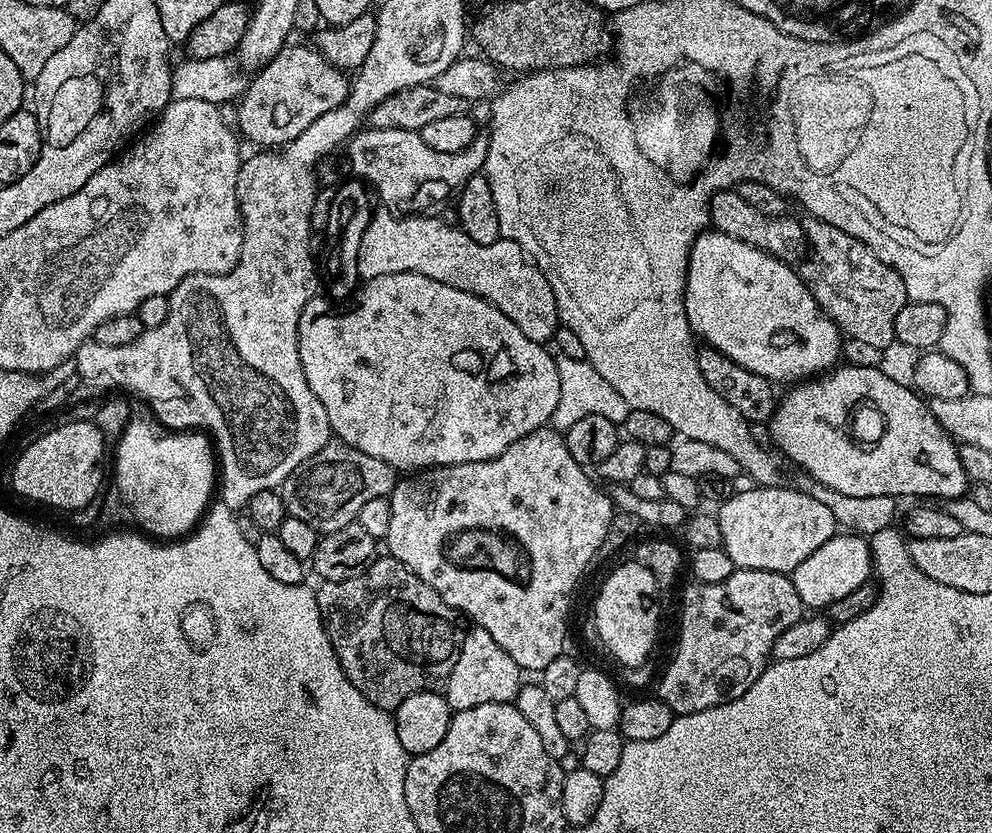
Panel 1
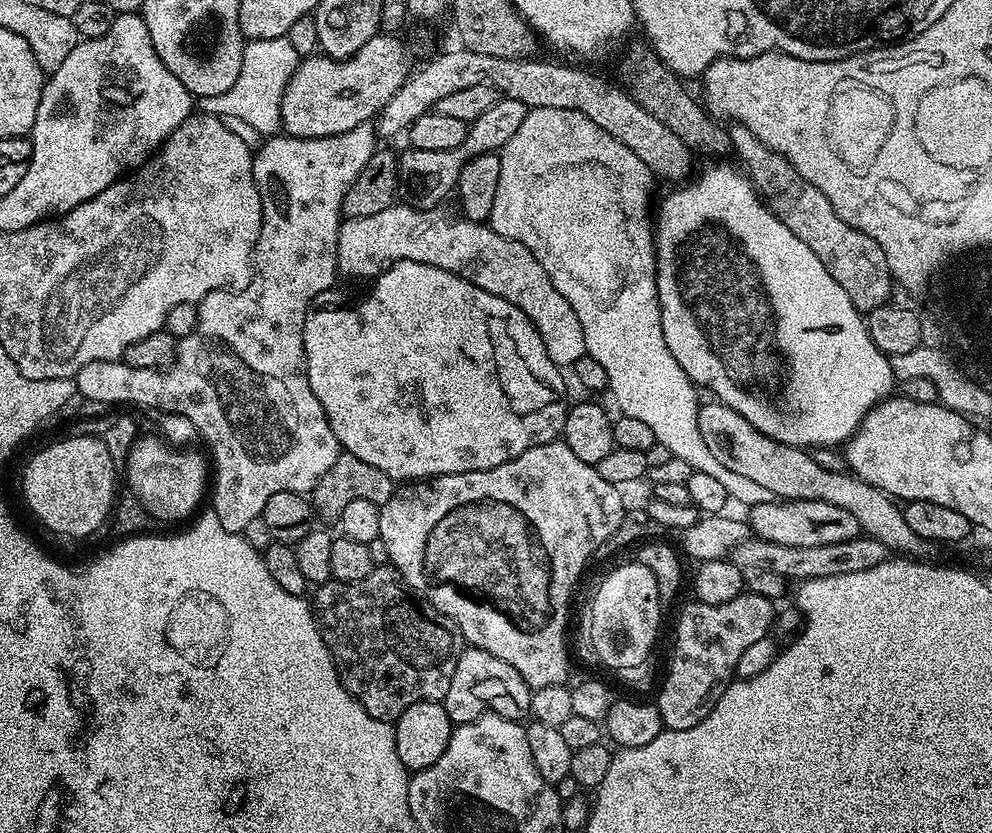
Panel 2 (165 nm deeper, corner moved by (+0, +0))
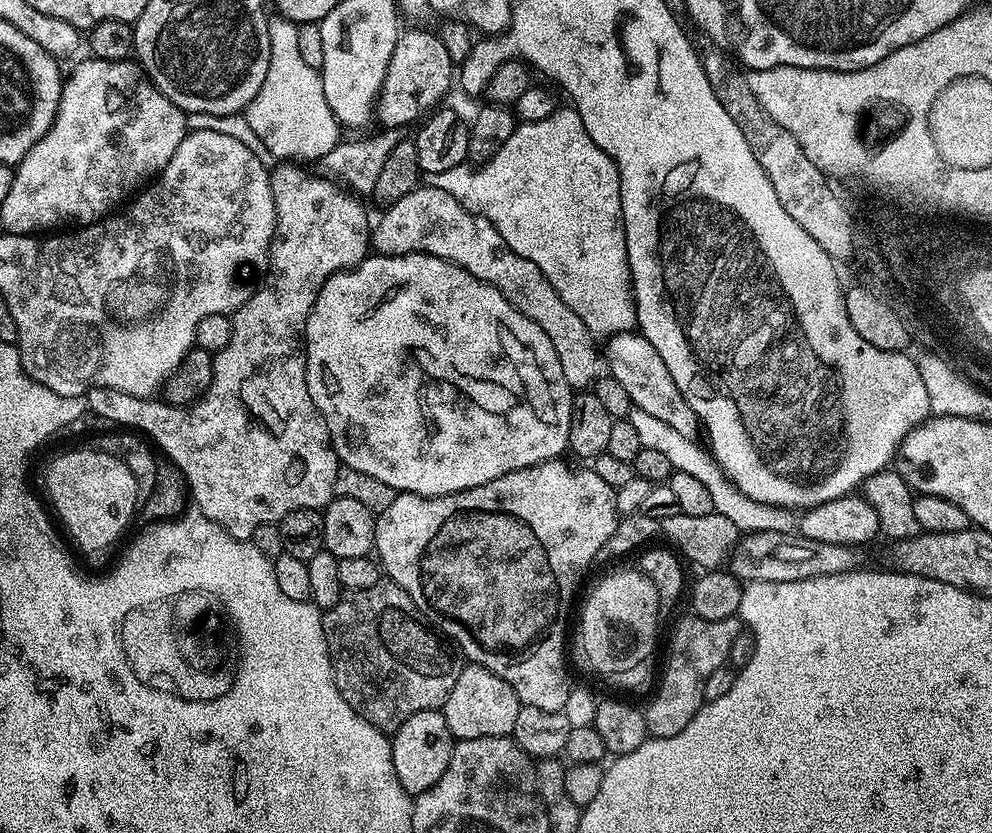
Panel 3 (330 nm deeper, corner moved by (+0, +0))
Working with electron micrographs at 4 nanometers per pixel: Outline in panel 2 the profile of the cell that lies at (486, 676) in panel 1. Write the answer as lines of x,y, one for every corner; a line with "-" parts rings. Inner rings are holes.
468,646
460,653
458,666
454,666
454,678
450,678
450,690
446,690
442,703
453,725
468,724
487,712
507,720
523,721
532,711
532,694
533,689
510,662
502,662
502,658
494,658
494,654
486,650

